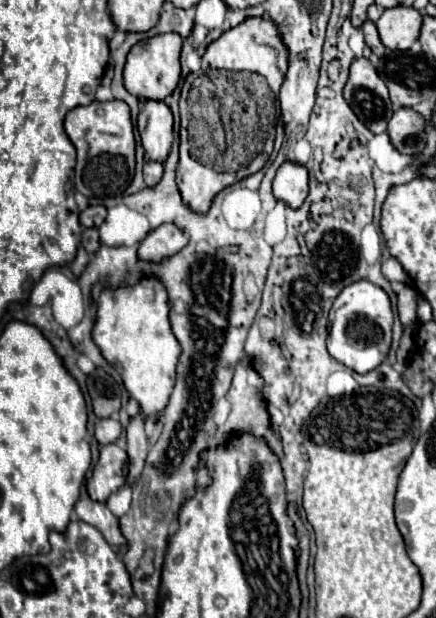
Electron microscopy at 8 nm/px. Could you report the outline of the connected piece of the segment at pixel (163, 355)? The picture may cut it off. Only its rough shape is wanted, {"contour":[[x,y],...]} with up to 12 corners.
{"contour":[[163,284],[103,290],[93,340],[157,422],[181,346]]}

